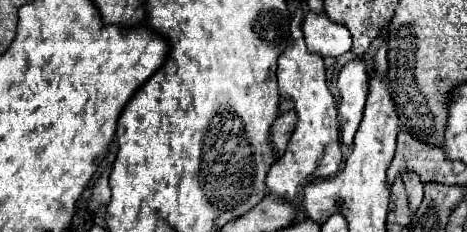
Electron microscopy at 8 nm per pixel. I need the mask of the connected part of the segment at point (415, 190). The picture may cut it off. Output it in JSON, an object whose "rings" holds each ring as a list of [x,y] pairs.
{"rings":[[[403,172],[401,178],[403,178],[403,184],[405,184],[407,196],[409,196],[409,210],[415,212],[419,208],[421,200],[423,200],[423,184],[421,184],[421,180],[415,172]]]}

